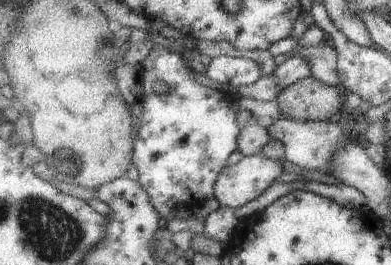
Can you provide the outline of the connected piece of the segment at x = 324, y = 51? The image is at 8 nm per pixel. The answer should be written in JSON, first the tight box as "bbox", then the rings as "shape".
{"bbox":[298,46,343,89],"shape":[[[306,46],[298,50],[298,55],[309,61],[311,76],[318,81],[343,89],[341,79],[338,77],[338,54],[332,46]]]}

